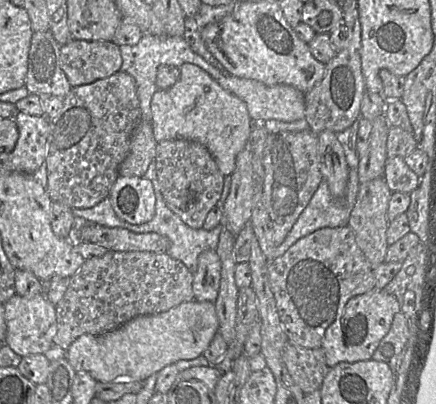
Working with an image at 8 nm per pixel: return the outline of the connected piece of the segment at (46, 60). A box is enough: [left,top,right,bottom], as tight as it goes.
[25,30,71,98]

